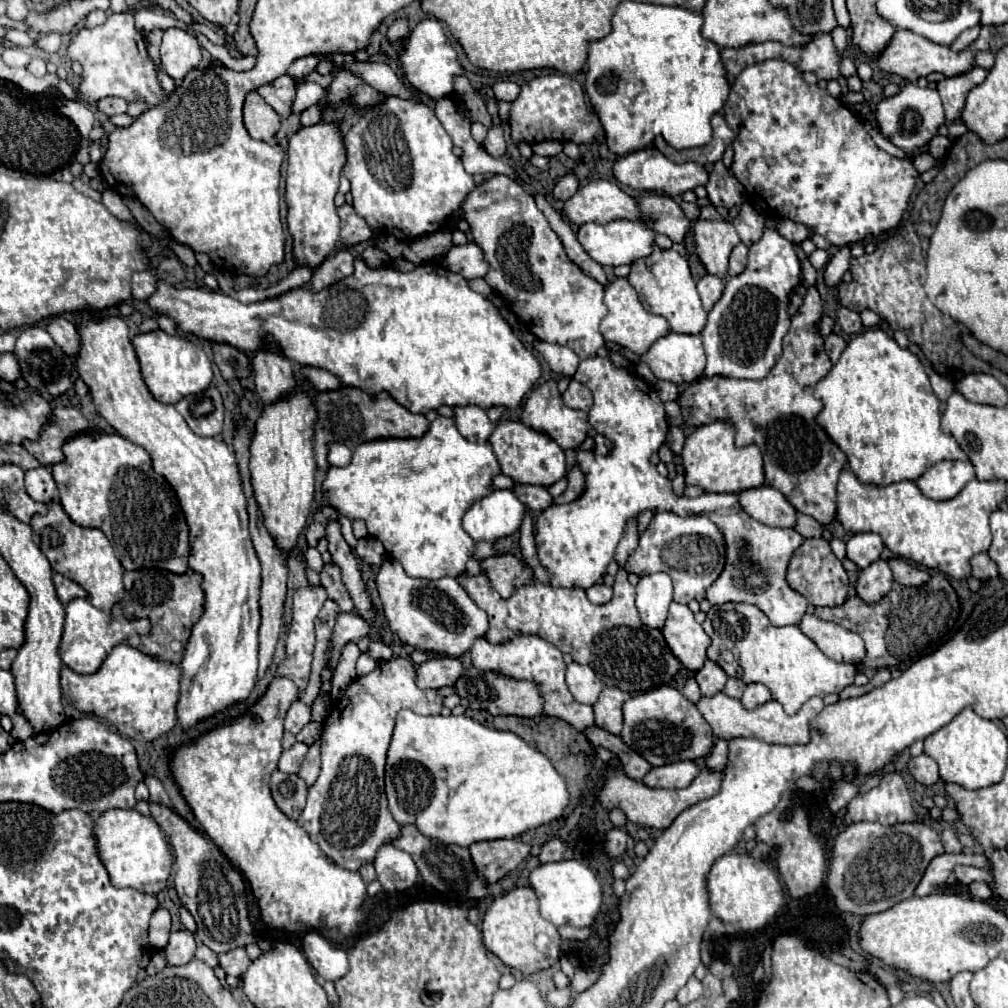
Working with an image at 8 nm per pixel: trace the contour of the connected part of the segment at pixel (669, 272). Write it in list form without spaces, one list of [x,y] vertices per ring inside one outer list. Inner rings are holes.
[[[653,244],[653,254],[649,258],[641,258],[631,264],[631,272],[627,274],[627,280],[637,290],[645,310],[663,316],[669,322],[671,332],[701,334],[701,330],[705,328],[707,312],[701,306],[695,280],[691,278],[689,264],[679,252],[675,252],[673,248],[665,250]]]

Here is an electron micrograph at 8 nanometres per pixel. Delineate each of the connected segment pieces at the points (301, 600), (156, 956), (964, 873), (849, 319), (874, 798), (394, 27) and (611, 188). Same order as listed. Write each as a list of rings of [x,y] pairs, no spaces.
[[[321,586],[301,588],[293,596],[293,622],[287,636],[287,658],[279,666],[279,676],[293,680],[301,692],[307,688],[311,672],[315,646],[313,620],[317,618],[325,600],[327,594]]]
[[[157,950],[157,952],[153,952],[153,958],[151,958],[149,966],[147,966],[147,974],[153,976],[153,974],[161,972],[163,968],[165,968],[165,954],[161,950]]]
[[[957,866],[957,868],[955,868],[955,876],[957,876],[957,880],[961,880],[963,884],[971,884],[971,882],[975,882],[975,880],[983,880],[983,882],[987,882],[991,888],[995,888],[993,876],[991,876],[989,872],[985,872],[985,870],[975,868],[975,866]]]
[[[839,308],[837,312],[837,320],[841,324],[841,330],[845,334],[859,334],[863,330],[863,324],[861,324],[861,318],[857,312],[849,310],[849,308]]]
[[[897,772],[885,774],[879,786],[875,786],[867,794],[855,796],[847,804],[845,822],[851,824],[859,820],[869,820],[879,824],[915,822],[909,790]]]
[[[403,18],[403,20],[395,20],[395,22],[389,26],[389,34],[387,34],[387,38],[389,38],[389,40],[403,38],[407,30],[409,30],[409,26],[407,26],[407,20],[405,20],[405,18]]]
[[[593,180],[565,202],[565,214],[573,224],[607,224],[611,220],[641,220],[639,202],[607,180]]]

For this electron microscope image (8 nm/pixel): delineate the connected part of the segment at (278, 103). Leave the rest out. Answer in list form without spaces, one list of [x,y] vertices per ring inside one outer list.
[[[281,76],[277,80],[273,80],[271,84],[259,86],[257,92],[263,96],[263,100],[267,104],[273,106],[273,110],[281,116],[287,118],[291,114],[291,104],[295,98],[295,84],[291,80],[291,76]]]

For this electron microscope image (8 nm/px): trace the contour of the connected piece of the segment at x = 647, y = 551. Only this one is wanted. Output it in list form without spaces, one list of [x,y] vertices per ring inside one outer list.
[[[659,512],[653,516],[649,528],[639,538],[635,554],[627,562],[627,572],[637,576],[665,572],[675,586],[675,602],[689,604],[693,598],[703,600],[705,590],[717,580],[725,564],[725,542],[719,528],[705,516],[677,516],[673,512]]]

